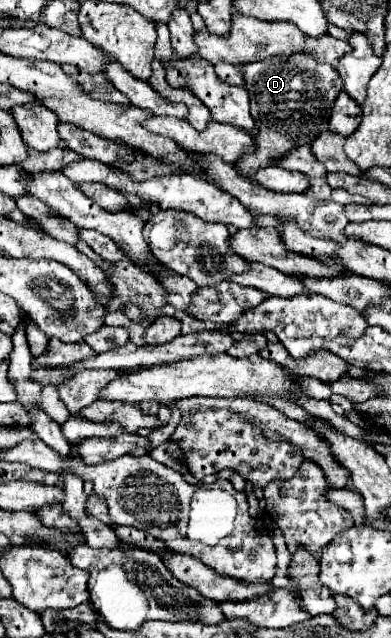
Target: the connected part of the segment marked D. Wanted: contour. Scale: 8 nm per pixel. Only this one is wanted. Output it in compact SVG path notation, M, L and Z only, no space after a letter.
M294 51L294 55L288 55L286 59L264 59L250 63L240 67L240 71L244 75L244 89L250 95L250 113L258 133L252 135L256 153L244 155L234 163L234 167L238 167L246 179L254 179L258 169L270 167L294 147L310 145L328 127L334 99L342 91L342 79L334 67L328 63L318 63L304 51Z

